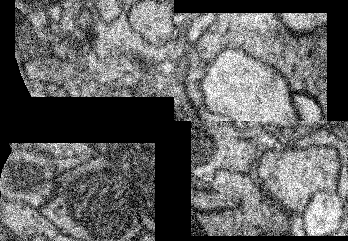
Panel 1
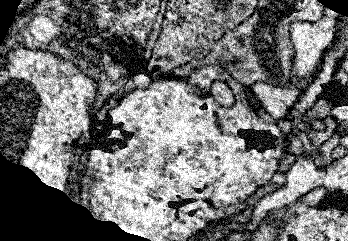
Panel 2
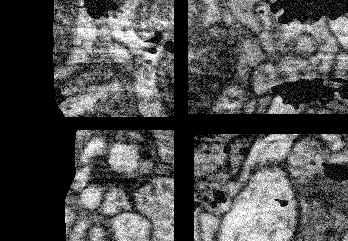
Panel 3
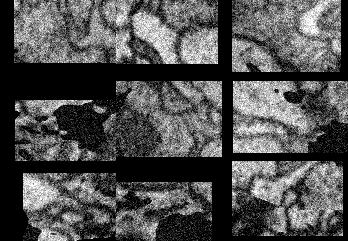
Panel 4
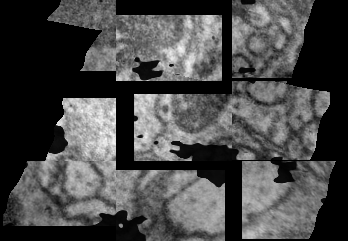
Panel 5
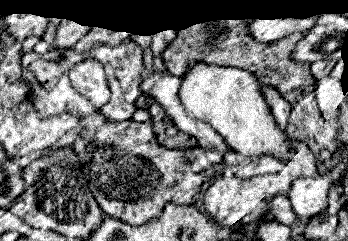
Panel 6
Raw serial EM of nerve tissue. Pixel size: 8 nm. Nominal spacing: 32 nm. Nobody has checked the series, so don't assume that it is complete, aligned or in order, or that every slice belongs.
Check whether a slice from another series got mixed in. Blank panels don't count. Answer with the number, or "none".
2

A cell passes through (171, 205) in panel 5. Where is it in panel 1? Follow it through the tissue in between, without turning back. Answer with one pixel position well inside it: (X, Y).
(257, 97)

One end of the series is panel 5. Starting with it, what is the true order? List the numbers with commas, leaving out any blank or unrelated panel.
5, 1, 6, 4, 3

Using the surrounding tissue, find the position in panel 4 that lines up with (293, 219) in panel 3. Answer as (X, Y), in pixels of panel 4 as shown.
(246, 45)

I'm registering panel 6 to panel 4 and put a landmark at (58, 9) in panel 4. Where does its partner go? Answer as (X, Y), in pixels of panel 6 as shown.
(20, 78)

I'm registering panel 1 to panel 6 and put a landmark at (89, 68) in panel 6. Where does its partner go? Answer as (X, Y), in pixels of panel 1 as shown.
(153, 6)

